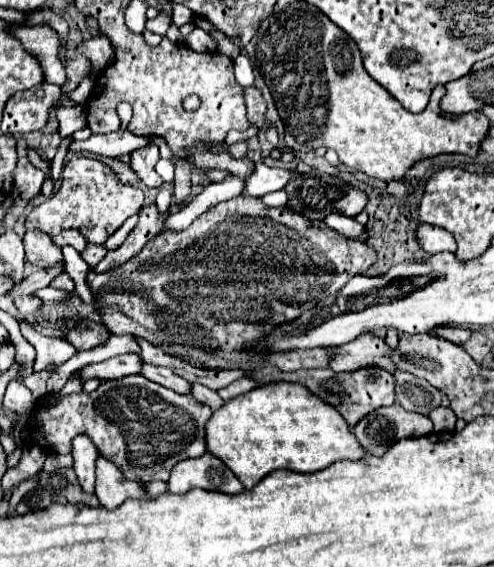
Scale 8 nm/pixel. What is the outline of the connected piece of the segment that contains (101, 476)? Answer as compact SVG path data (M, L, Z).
M99 455L95 461L95 495L99 497L103 507L115 509L125 499L149 499L143 491L143 485L137 481L129 481L123 477L121 469L113 465L107 457Z

